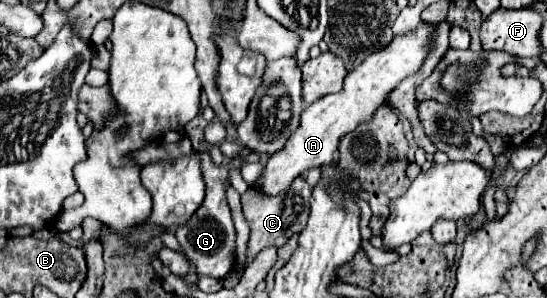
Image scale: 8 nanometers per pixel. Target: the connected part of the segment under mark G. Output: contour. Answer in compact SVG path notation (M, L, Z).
M197 150L197 154L201 160L201 172L203 172L203 182L205 182L205 200L199 206L199 210L191 216L191 220L175 232L175 236L177 236L179 244L183 246L185 254L195 264L197 272L201 272L205 276L213 276L213 278L225 278L233 266L231 254L235 250L235 228L233 228L233 220L231 220L231 210L225 200L225 188L229 184L227 174L231 168L241 168L243 160L235 160L231 164L227 164L227 168L225 168L225 166L215 166L211 162L209 150Z

